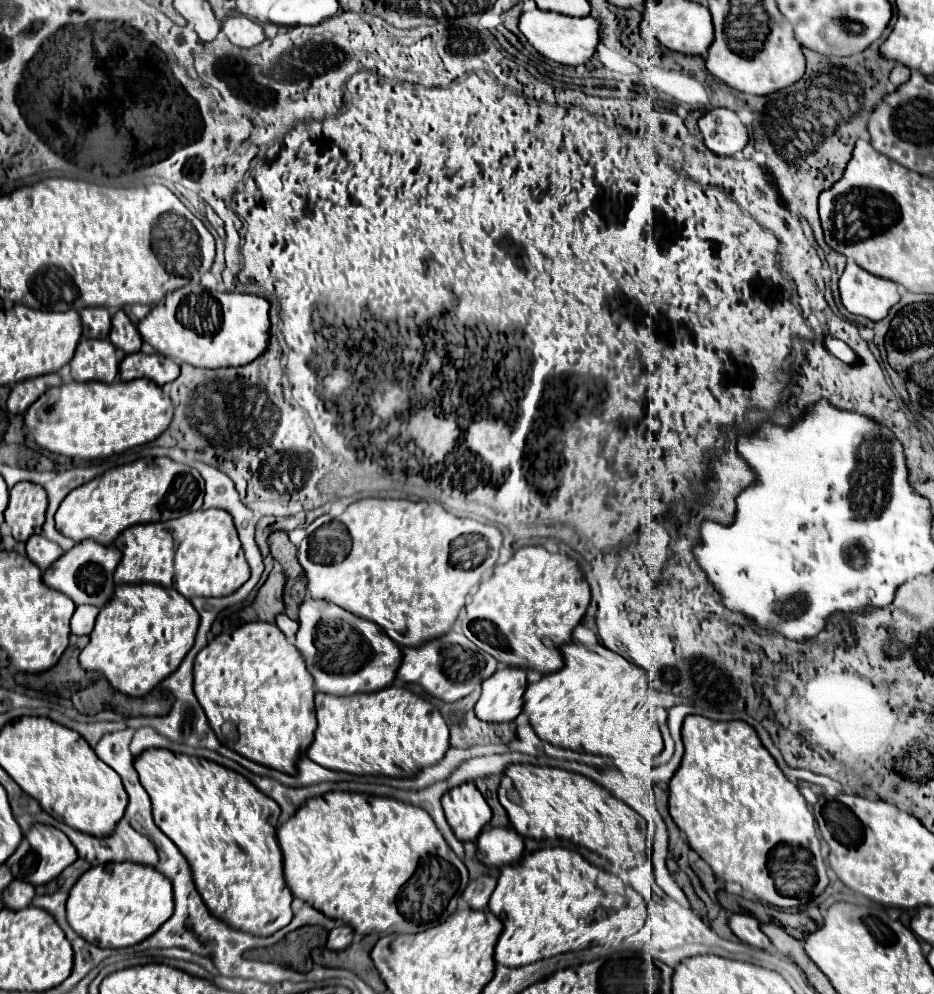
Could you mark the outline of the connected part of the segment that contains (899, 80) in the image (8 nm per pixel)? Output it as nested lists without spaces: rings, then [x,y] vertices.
[[[895,66],[893,70],[891,70],[891,76],[889,76],[889,80],[895,84],[895,86],[901,86],[901,84],[905,84],[907,80],[909,80],[909,68],[905,68],[905,66]]]

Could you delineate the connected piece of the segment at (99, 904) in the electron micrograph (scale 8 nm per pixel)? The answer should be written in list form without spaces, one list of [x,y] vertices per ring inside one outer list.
[[[117,862],[85,872],[69,892],[67,920],[71,928],[101,948],[135,946],[159,930],[173,914],[171,882],[151,866]]]

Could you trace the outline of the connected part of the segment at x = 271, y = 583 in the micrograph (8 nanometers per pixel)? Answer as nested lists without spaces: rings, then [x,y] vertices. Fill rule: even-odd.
[[[279,566],[273,568],[265,584],[261,586],[255,602],[241,610],[241,620],[261,620],[261,622],[275,622],[275,616],[285,612],[283,604],[283,586],[285,586],[285,574]]]

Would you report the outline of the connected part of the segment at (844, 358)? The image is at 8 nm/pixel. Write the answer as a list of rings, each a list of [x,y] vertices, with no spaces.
[[[827,336],[827,338],[825,338],[825,346],[827,346],[829,352],[831,352],[833,356],[837,356],[841,362],[845,362],[845,364],[857,364],[855,352],[853,352],[845,342],[837,340],[835,336]]]

